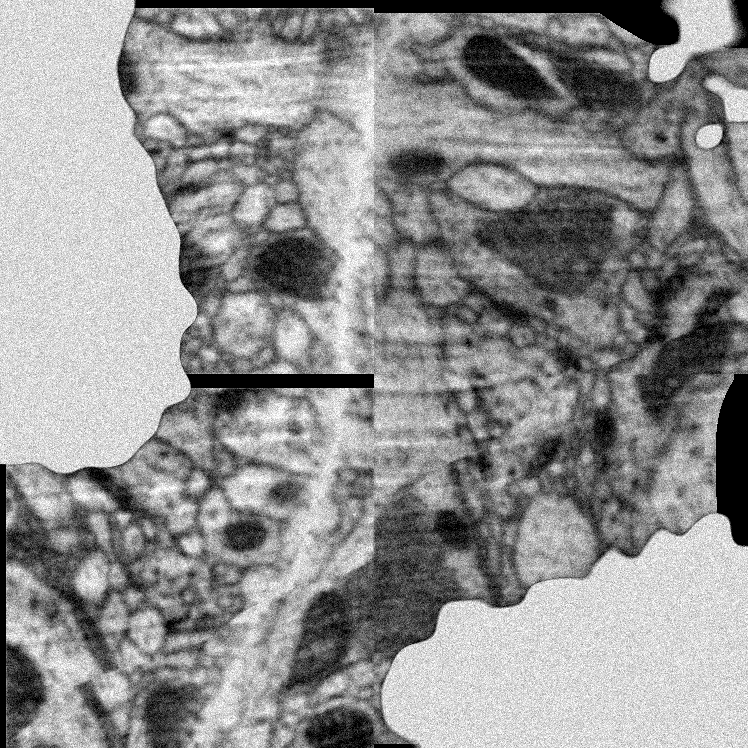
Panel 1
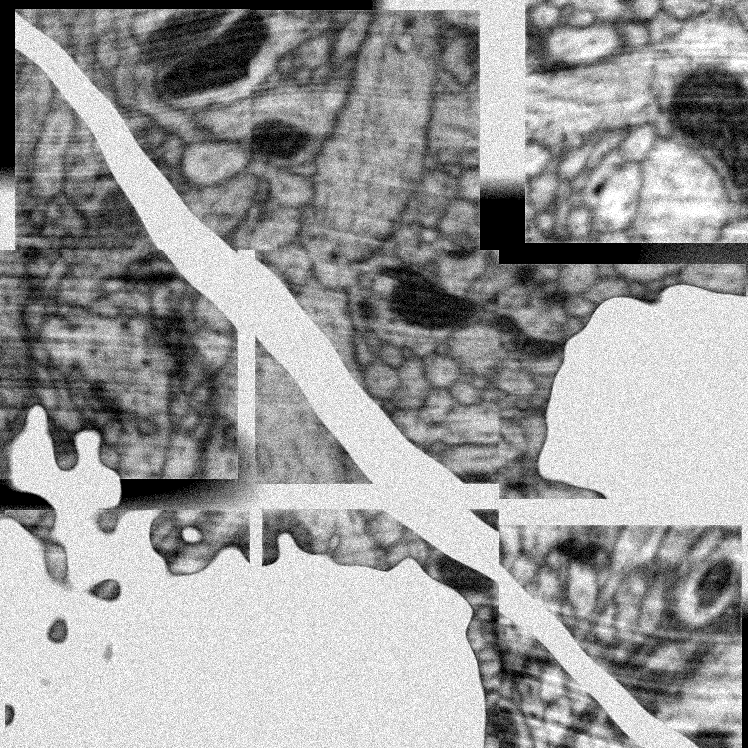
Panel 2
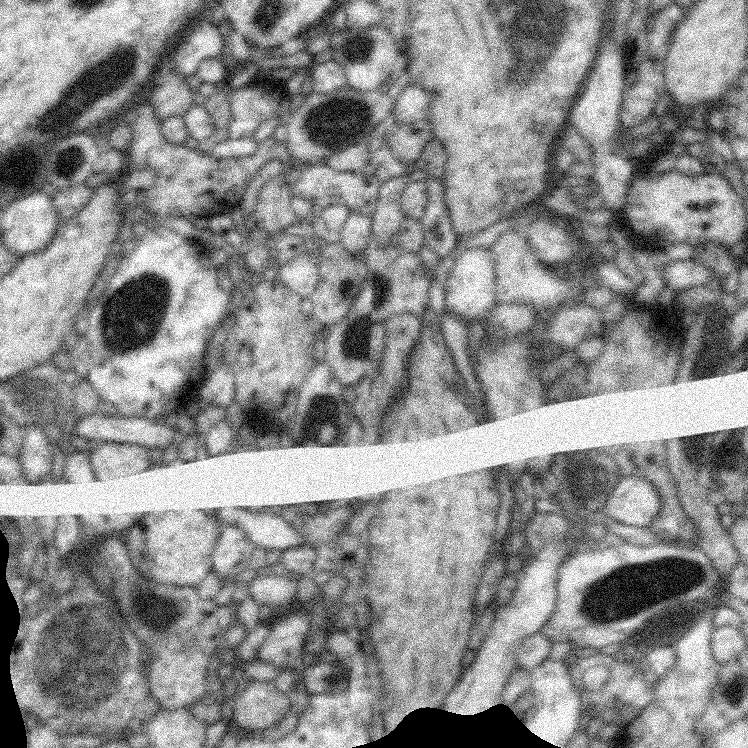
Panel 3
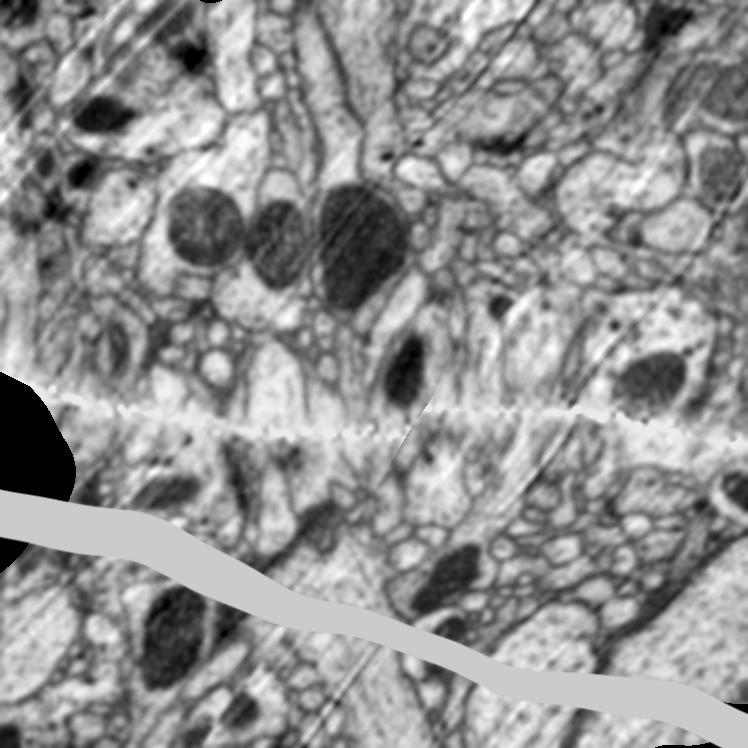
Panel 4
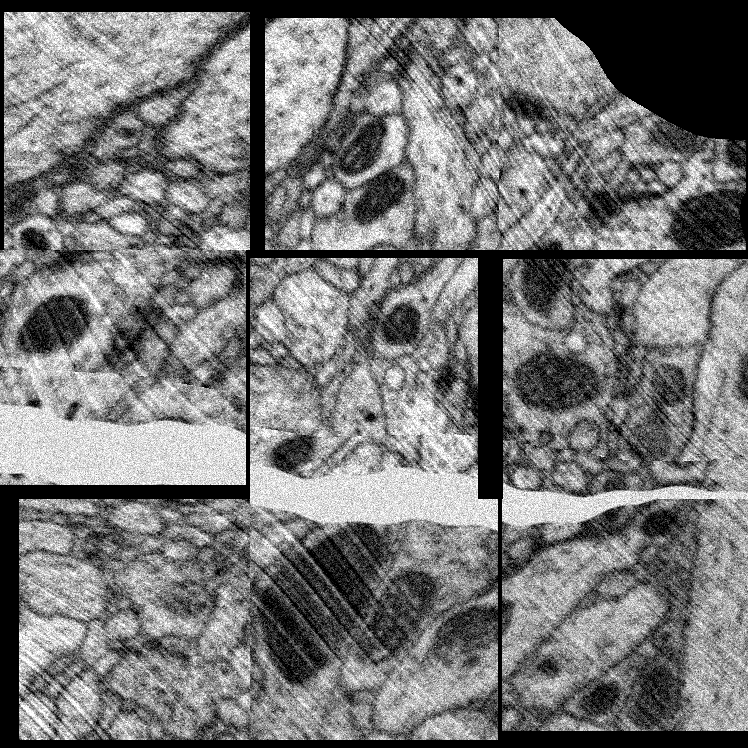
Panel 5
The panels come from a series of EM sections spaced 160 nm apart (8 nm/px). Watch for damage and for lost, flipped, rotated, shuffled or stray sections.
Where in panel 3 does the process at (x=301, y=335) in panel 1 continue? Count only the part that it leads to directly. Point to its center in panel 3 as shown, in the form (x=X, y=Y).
(x=355, y=232)

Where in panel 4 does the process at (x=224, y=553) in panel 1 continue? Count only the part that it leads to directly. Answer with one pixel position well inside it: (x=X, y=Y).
(x=459, y=567)

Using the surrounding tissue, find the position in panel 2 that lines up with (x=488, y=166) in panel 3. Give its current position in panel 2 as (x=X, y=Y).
(x=290, y=433)

